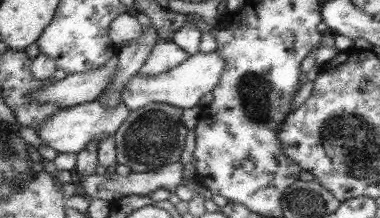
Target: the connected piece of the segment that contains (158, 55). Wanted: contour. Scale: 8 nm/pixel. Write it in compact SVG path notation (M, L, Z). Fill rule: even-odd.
M161 39L157 42L145 66L139 71L139 75L157 76L172 71L187 62L189 57L191 57L189 53L183 51L175 42Z

